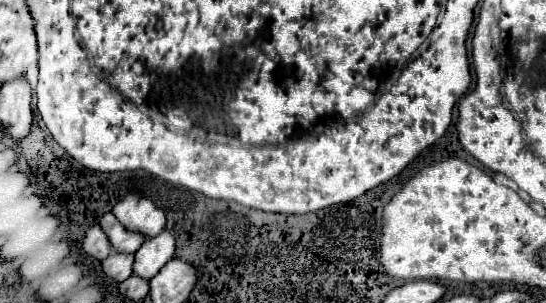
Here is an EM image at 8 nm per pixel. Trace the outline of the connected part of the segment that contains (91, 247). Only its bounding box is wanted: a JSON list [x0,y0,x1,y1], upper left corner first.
[83,223,113,261]

